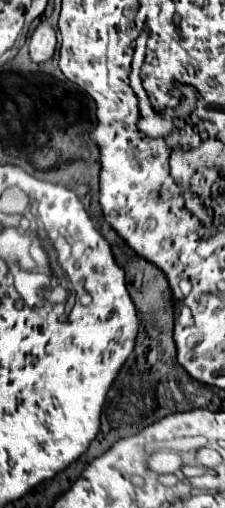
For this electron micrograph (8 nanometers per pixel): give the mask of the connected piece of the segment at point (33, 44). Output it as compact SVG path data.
M44 20L30 38L30 58L40 64L42 60L50 60L54 52L56 52L56 30L48 20Z

